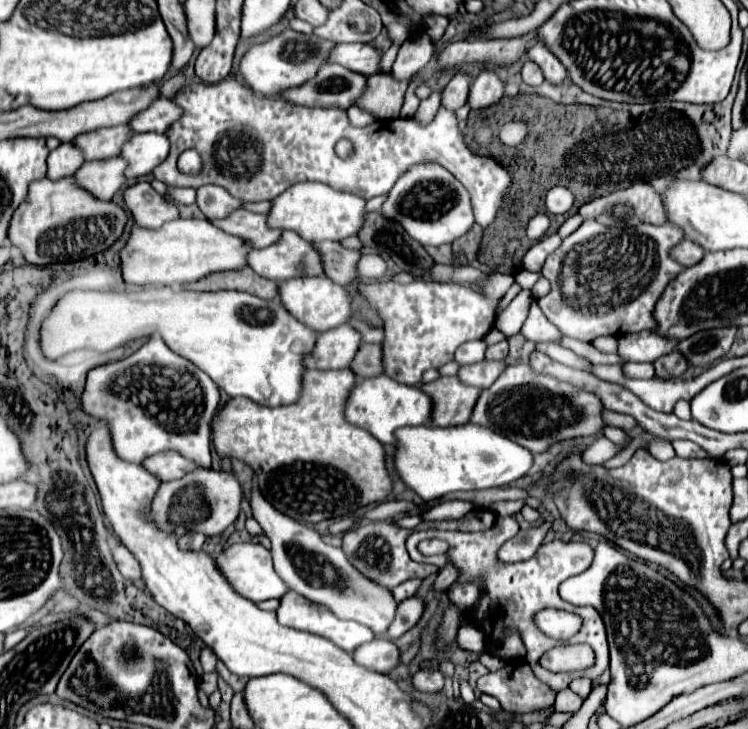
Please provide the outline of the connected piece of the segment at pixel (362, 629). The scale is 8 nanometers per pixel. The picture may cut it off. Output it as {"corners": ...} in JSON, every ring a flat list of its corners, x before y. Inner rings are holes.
{"corners":[[287,592,281,598,281,604,277,608,277,622,281,626,287,626,287,628,295,628,295,630,303,630,303,632,311,632,311,634,323,636,323,638,331,640,335,646,343,648,345,652,353,652,355,646,361,646,363,642,371,642,373,640,373,632,367,626,363,626,359,622,353,622,353,620,339,620,325,606,313,604,307,598,303,598,301,594,295,594,295,592]]}

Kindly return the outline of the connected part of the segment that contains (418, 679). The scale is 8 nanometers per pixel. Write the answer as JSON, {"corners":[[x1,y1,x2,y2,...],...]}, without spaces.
{"corners":[[419,670,413,678,411,678,411,684,415,690,419,692,429,692,429,694,435,694,435,692,441,692,443,688,443,674,439,670,433,670,433,672,423,672]]}

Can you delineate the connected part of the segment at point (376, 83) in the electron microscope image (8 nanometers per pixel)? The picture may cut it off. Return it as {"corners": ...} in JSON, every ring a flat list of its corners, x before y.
{"corners":[[391,74,367,76,365,92,353,102,353,106,369,112,377,120,395,120,403,104,407,82,397,82]]}

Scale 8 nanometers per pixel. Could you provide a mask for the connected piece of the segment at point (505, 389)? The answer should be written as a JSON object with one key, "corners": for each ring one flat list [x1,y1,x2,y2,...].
{"corners":[[519,362,507,366,489,388,481,390,471,414,471,422,487,426,535,454,547,450,559,440,597,434,605,426,601,408,603,404,595,394,581,392,567,382,537,374,527,362]]}

